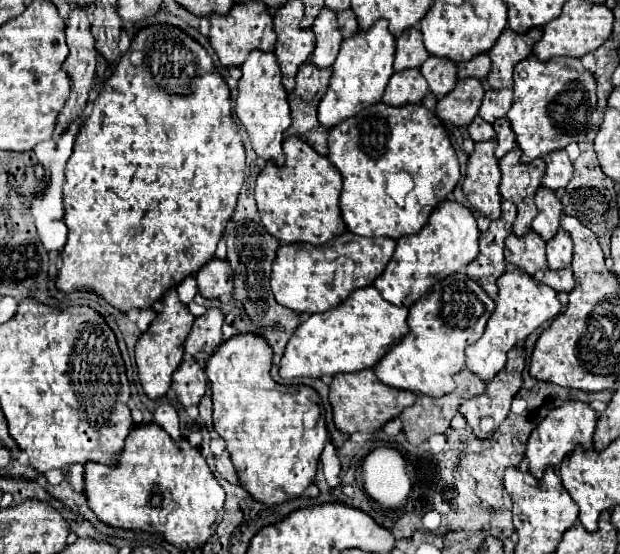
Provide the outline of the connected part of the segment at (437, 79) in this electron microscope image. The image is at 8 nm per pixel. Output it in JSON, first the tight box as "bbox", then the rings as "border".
{"bbox":[421,55,457,97],"border":[[[431,55],[423,65],[421,65],[421,73],[429,83],[429,89],[435,97],[443,97],[447,95],[455,83],[457,83],[457,67],[451,59],[443,59],[443,57],[435,57]]]}

